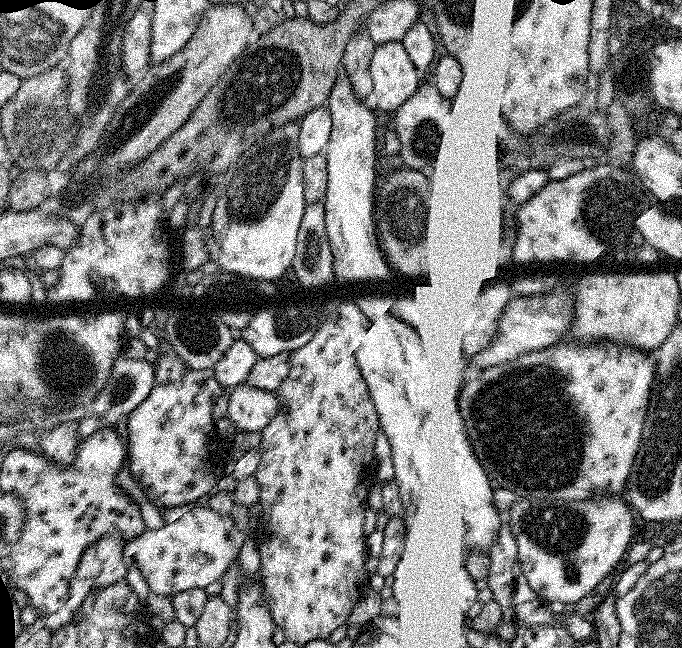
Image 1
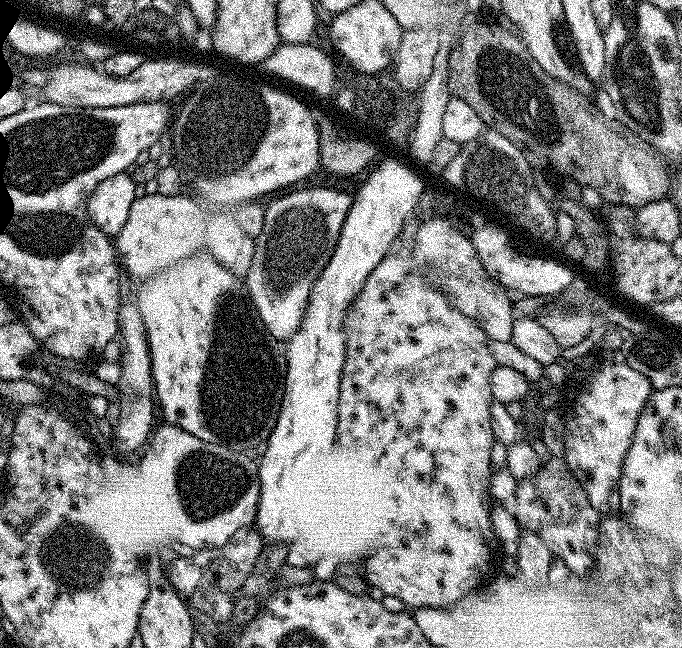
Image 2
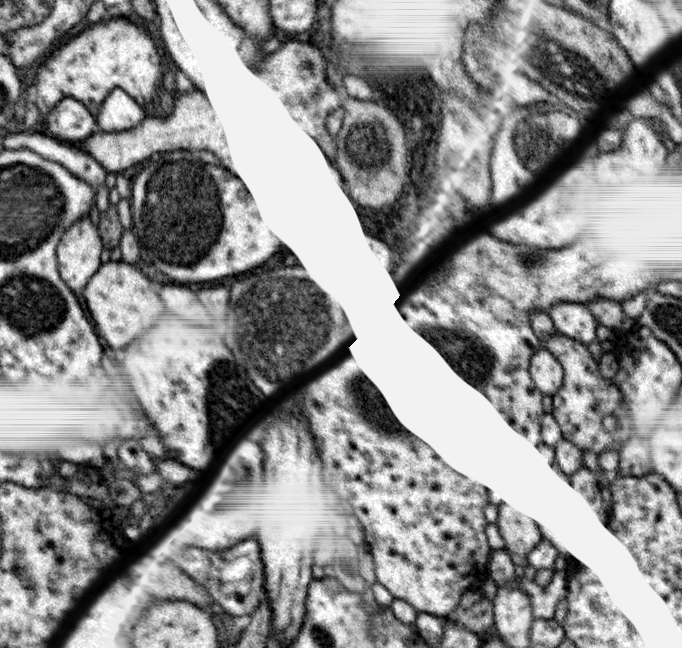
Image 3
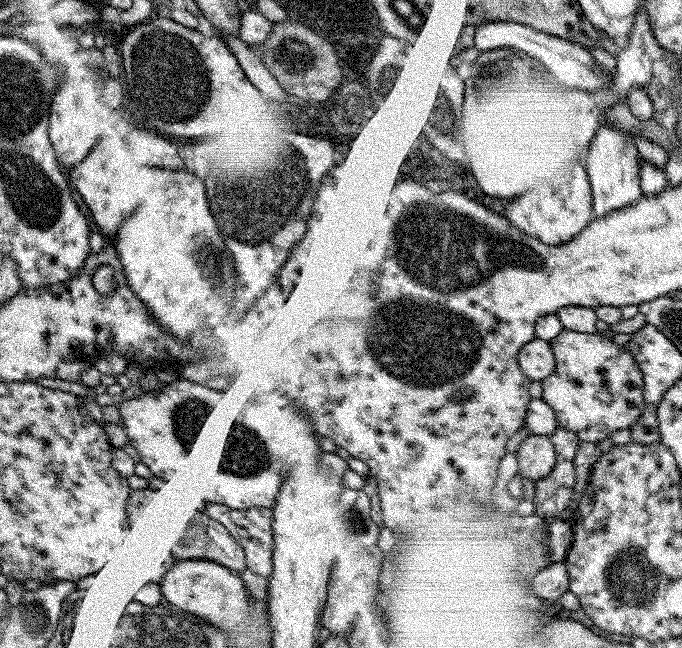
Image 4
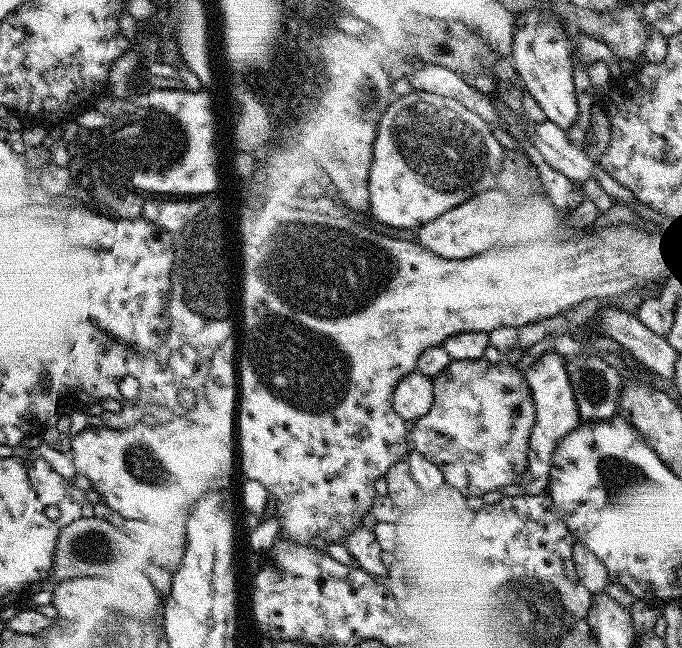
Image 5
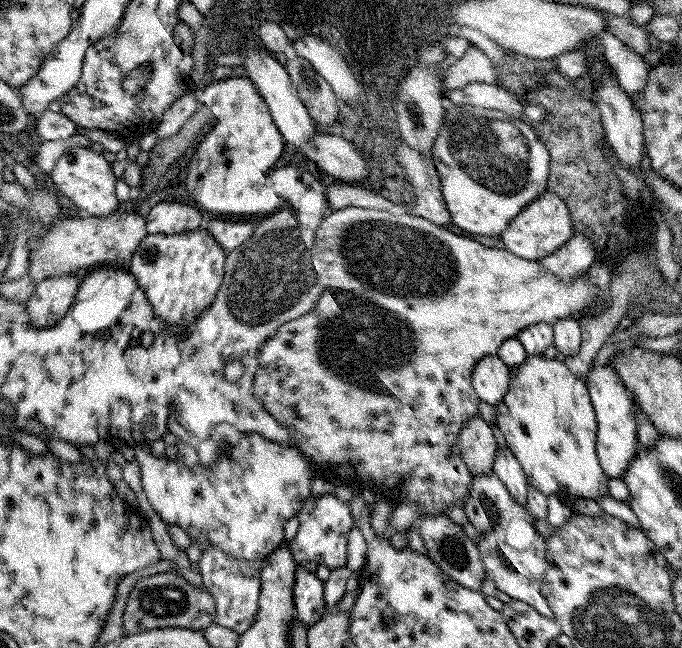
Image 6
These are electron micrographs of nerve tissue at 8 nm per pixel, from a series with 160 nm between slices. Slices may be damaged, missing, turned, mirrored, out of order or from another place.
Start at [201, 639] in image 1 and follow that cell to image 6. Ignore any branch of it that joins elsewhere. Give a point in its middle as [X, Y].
[478, 444]

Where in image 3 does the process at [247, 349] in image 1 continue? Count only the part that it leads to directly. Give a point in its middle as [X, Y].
[575, 321]

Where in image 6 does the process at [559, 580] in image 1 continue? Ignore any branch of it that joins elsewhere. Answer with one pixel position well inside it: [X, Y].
[243, 505]

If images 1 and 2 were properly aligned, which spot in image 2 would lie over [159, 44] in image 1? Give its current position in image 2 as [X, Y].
[591, 30]

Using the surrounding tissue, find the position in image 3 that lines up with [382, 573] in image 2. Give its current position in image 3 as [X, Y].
[387, 572]

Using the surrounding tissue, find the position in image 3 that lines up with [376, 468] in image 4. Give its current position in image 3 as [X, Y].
[369, 525]

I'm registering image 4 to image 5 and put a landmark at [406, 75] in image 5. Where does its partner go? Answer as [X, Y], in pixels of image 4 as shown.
[486, 34]

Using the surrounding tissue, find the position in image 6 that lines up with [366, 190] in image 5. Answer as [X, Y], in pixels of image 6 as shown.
[434, 193]

